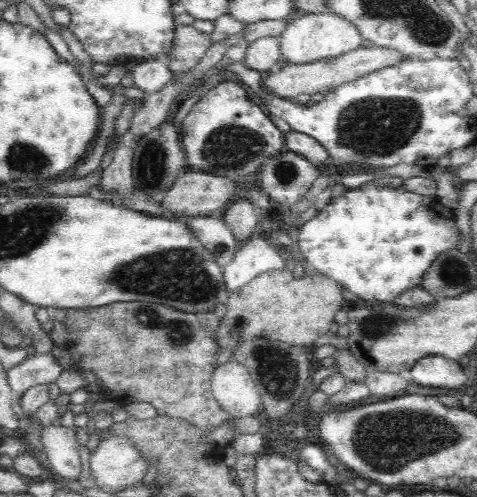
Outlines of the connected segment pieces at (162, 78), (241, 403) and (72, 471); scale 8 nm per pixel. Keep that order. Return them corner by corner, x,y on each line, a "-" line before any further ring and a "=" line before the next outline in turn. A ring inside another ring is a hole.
139,60
137,67
130,72
135,87
146,93
161,91
166,83
172,79
172,72
166,60
=
233,359
217,366
211,380
211,392
228,418
254,417
260,410
261,399
251,375
=
60,424
40,425
40,441
46,453
46,460
54,471
54,476
70,481
78,481
82,466
78,455
76,434
72,427

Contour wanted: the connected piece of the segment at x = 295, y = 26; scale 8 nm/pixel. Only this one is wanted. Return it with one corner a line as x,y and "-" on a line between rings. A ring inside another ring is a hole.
306,12
295,14
288,20
285,30
280,34
281,56
292,64
316,62
332,58
361,46
363,38
355,24
347,18
330,12

